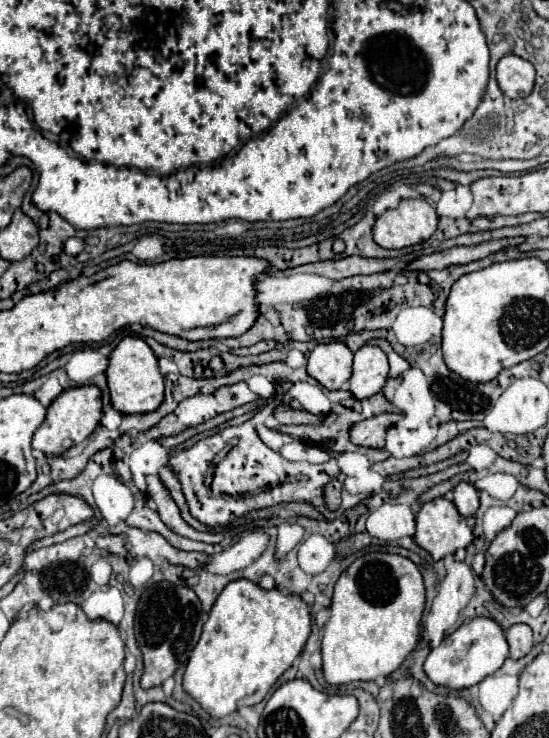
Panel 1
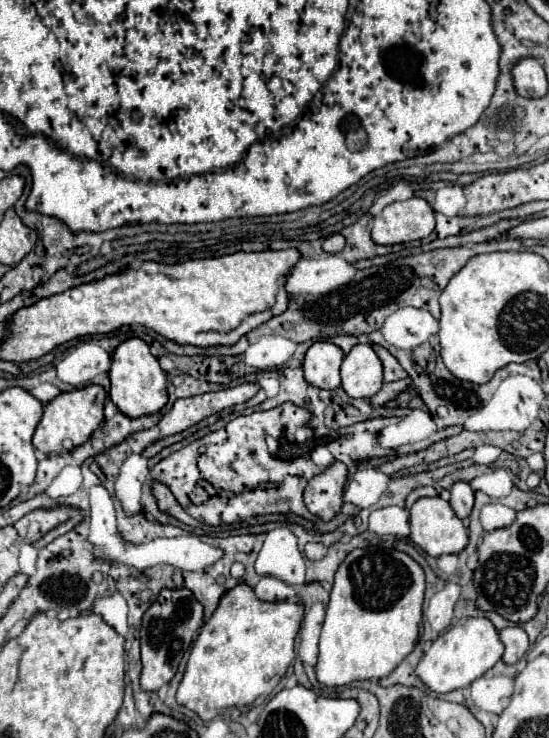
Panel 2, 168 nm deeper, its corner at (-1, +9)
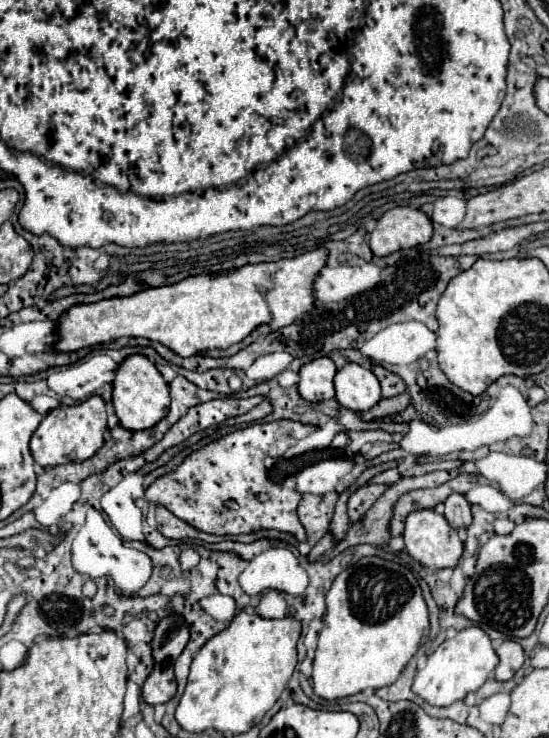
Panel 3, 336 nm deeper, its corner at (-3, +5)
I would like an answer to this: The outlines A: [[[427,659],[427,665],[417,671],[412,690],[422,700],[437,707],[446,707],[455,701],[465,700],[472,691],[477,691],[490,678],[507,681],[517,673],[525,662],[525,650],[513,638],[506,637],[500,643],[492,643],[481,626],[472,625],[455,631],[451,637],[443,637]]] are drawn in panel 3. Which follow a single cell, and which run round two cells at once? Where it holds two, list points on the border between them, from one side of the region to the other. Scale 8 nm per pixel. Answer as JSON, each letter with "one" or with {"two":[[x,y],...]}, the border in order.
{"A":{"two":[[495,645],[498,663],[493,669],[494,677]]}}

